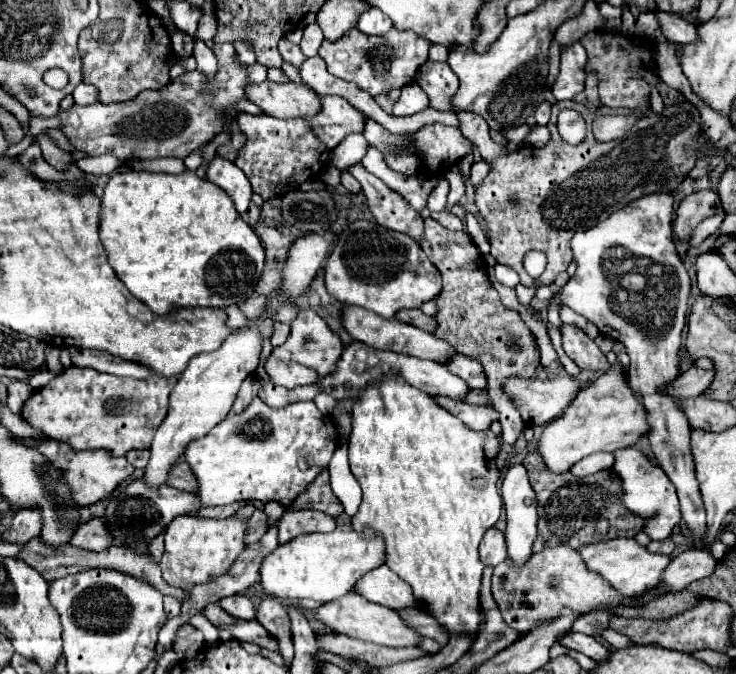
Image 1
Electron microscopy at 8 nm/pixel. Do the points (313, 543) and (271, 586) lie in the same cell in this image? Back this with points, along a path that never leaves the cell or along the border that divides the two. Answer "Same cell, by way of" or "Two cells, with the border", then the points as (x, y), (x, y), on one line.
Same cell, by way of (312, 545), (291, 572)

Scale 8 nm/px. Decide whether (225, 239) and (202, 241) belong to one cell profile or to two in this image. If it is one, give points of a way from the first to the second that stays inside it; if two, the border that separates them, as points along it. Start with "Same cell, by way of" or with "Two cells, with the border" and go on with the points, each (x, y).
Same cell, by way of (214, 240)

